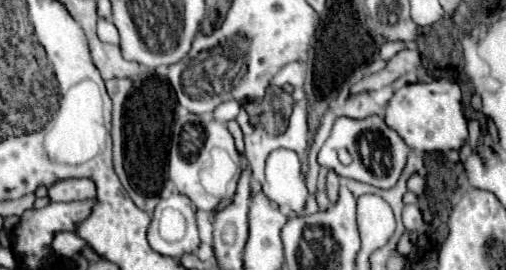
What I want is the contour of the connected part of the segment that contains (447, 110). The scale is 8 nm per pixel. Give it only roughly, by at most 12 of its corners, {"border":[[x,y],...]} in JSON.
{"border":[[454,79],[404,85],[386,123],[416,151],[468,141]]}

